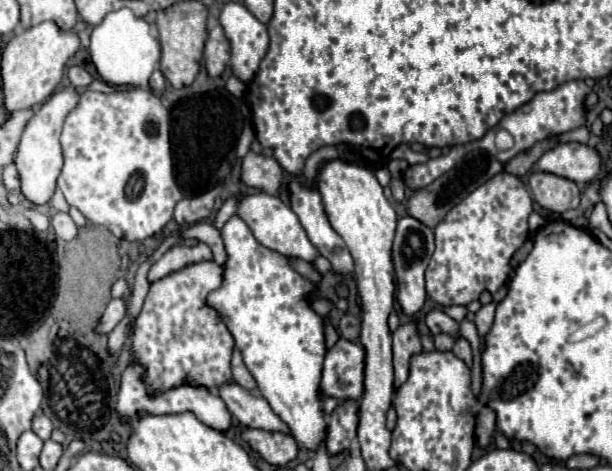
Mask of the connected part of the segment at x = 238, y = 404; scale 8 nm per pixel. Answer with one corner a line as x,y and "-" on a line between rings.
225,385
217,389
219,397
225,401
233,417
239,419
247,429
263,429
277,433
291,433
289,427
273,413
269,403
263,397
255,397
251,391
239,385

